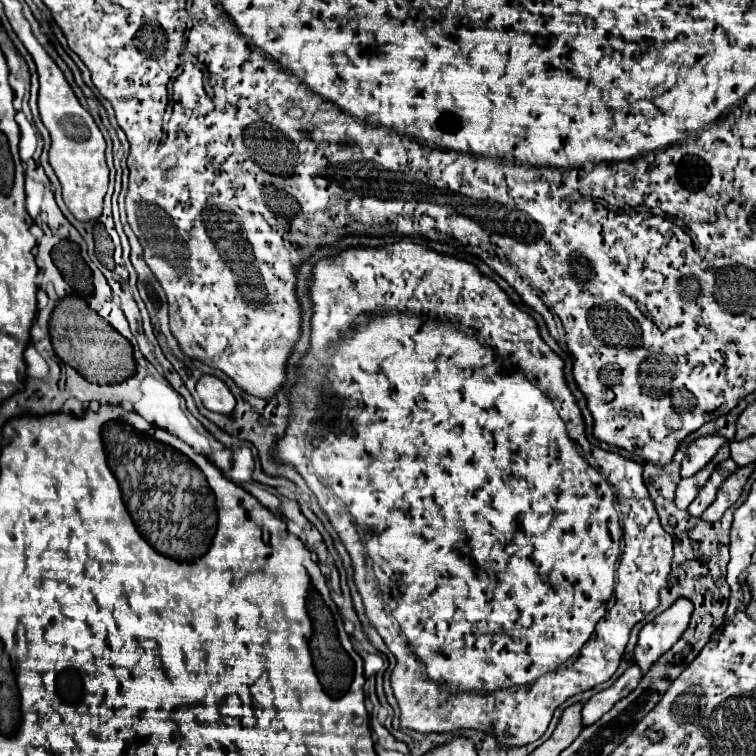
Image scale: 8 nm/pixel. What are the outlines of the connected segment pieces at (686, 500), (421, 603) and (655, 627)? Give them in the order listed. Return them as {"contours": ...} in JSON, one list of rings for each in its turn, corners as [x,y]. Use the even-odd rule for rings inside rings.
{"contours":[[[[724,444],[724,446],[718,450],[718,454],[716,454],[696,476],[682,478],[682,480],[680,480],[680,484],[678,484],[678,488],[676,488],[676,500],[674,500],[680,510],[686,510],[686,508],[688,508],[688,504],[696,498],[696,494],[700,492],[700,488],[710,480],[714,468],[716,468],[720,462],[724,462],[726,458],[730,458],[728,444]]],[[[410,242],[382,246],[380,254],[370,246],[356,246],[342,252],[340,256],[324,258],[314,266],[310,296],[314,302],[312,340],[309,352],[299,363],[298,384],[304,384],[318,392],[318,402],[316,402],[318,416],[314,416],[312,430],[308,432],[308,438],[312,444],[310,460],[320,480],[328,488],[312,472],[308,472],[308,464],[304,456],[304,444],[308,444],[308,440],[304,440],[304,436],[296,436],[296,420],[292,420],[292,414],[284,438],[278,442],[276,456],[280,462],[292,464],[306,480],[321,509],[328,516],[334,530],[338,532],[340,540],[344,542],[346,550],[350,552],[350,558],[354,564],[354,582],[364,600],[366,614],[370,622],[376,626],[378,634],[384,638],[390,652],[396,656],[396,668],[392,670],[392,690],[402,712],[400,726],[412,728],[418,732],[440,732],[440,730],[450,732],[456,728],[476,728],[484,732],[490,730],[500,738],[500,744],[506,744],[506,746],[522,746],[538,740],[546,732],[554,710],[566,698],[578,692],[590,690],[600,682],[606,682],[616,672],[632,626],[644,620],[644,616],[660,604],[658,592],[668,584],[670,562],[672,562],[672,538],[660,526],[660,518],[656,516],[654,504],[642,480],[642,466],[634,460],[622,458],[620,454],[594,448],[586,440],[582,414],[564,382],[562,358],[556,356],[544,344],[536,322],[526,312],[518,310],[510,302],[506,292],[494,280],[482,276],[476,270],[476,266],[456,260],[452,256],[442,256],[426,246],[416,246]],[[620,522],[624,532],[622,556],[620,556]],[[600,620],[602,620],[602,634],[592,636]],[[588,640],[592,640],[592,646],[588,646],[588,658],[586,658],[586,656],[580,656],[580,648],[584,648]],[[440,684],[446,684],[454,690],[476,690],[476,692],[460,692],[460,698],[452,698],[446,690],[440,688]]],[[[680,598],[652,622],[644,624],[634,650],[634,662],[642,668],[642,674],[646,674],[648,668],[678,642],[688,628],[692,610],[694,604],[688,598]]]]}

